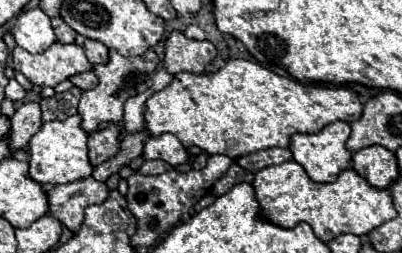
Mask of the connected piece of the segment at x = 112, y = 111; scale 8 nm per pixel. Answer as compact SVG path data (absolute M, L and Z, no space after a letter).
M110 50L110 58L106 64L96 64L92 72L98 76L98 86L92 90L84 90L80 104L78 104L78 114L82 116L82 128L86 132L94 132L102 122L122 122L124 116L124 102L136 94L146 92L152 86L152 76L158 66L158 56L154 50L144 52L142 56L132 56L124 58L116 50Z

